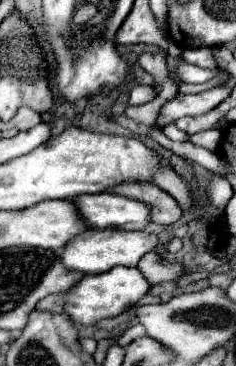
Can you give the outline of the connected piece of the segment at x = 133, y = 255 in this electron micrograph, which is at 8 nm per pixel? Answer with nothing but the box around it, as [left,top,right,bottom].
[60,229,158,273]

